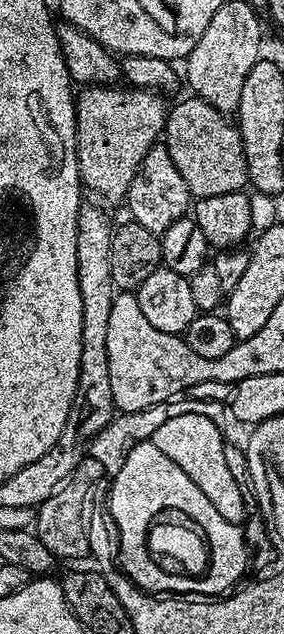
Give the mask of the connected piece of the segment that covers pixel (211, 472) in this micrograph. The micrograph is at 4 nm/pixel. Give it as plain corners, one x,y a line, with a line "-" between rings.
178,415
176,419
167,419
167,423
163,423
159,431
155,431
151,440
155,447
159,447
159,451
163,451
163,455
167,455
167,459
187,471
195,487
199,487
199,491
203,491
203,495
211,499
215,511
219,511
223,519
241,523
247,516
243,487
231,475
225,454
227,442
222,434
222,426
214,421
212,416
207,415

